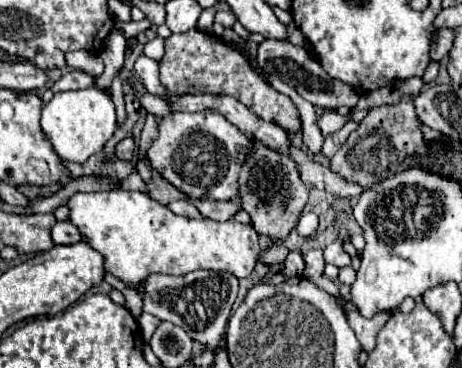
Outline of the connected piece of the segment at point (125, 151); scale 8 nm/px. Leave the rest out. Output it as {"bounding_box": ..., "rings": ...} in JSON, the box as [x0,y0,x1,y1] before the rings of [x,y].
{"bounding_box":[115,137,135,161],"rings":[[[127,137],[127,139],[123,139],[123,141],[119,141],[115,145],[115,155],[121,161],[131,161],[133,153],[135,153],[135,141],[133,141],[133,137]]]}

